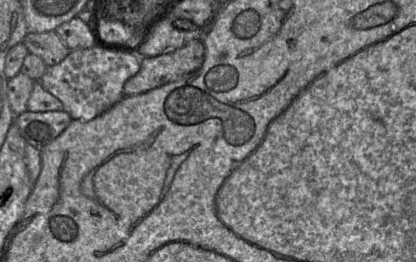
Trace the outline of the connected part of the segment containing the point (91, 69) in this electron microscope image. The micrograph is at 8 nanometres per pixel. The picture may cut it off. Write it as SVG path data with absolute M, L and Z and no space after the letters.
M94 45L87 49L71 50L62 62L47 67L39 82L46 91L62 102L63 110L72 120L90 121L124 97L125 82L137 74L140 67L141 58L138 53Z

